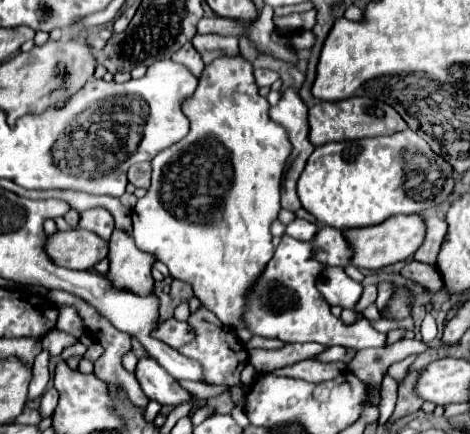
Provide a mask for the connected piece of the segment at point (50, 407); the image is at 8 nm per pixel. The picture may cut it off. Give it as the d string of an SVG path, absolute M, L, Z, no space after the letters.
M47 389L47 391L43 393L43 397L41 397L41 407L39 407L41 415L43 415L43 417L51 415L51 413L55 411L55 407L57 407L57 401L59 401L57 389Z

